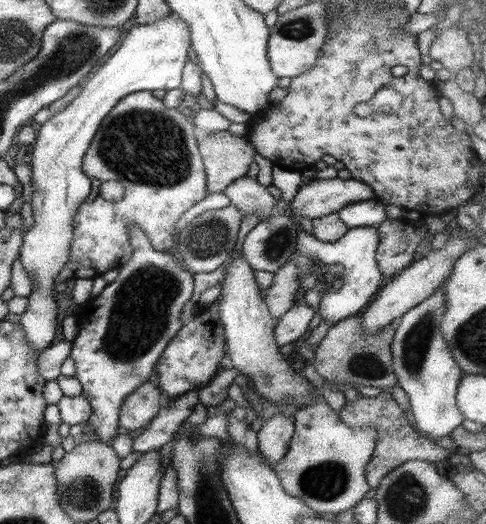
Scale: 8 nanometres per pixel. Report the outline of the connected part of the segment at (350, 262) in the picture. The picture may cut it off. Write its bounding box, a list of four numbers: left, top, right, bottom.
[297,227,384,324]

